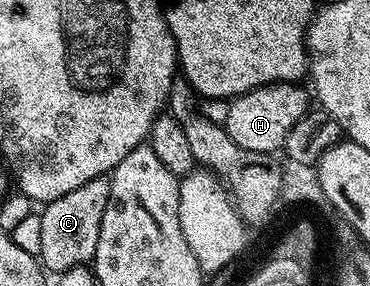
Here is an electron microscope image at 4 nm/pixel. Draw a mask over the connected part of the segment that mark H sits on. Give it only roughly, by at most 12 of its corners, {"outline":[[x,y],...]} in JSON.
{"outline":[[299,82],[237,95],[223,123],[242,149],[267,156],[310,110]]}

